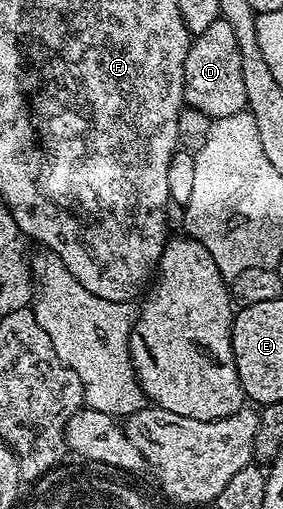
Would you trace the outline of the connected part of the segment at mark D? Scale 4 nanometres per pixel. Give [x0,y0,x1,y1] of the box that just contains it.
[185,18,246,120]

